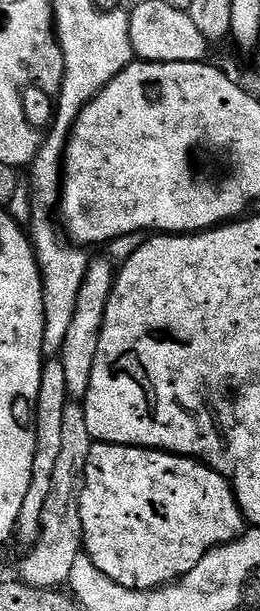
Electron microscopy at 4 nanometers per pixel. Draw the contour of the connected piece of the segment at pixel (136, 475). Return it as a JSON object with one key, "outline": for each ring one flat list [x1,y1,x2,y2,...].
{"outline":[[95,442,94,448,88,453,88,465,82,482,80,493,80,521,82,522,82,546,84,553,116,585,124,585,124,589,133,591,155,591,158,587,165,587,167,583,174,583,183,579,207,553,214,547,230,543,238,538,244,530,242,510,238,508,238,499,234,496,234,488,220,473,216,473,205,463,190,458,188,455,171,455,168,451,151,451,149,447,125,447,119,443]]}

